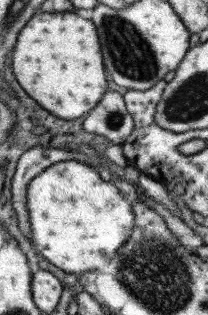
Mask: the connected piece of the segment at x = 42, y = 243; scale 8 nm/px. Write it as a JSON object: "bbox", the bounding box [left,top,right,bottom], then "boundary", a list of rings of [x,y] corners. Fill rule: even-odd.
{"bbox":[25,158,135,274],"boundary":[[[80,158],[59,161],[39,175],[35,175],[25,192],[25,208],[29,218],[32,249],[57,269],[70,274],[97,271],[128,240],[135,222],[127,199],[111,183],[102,181],[96,169],[89,167]]]}

